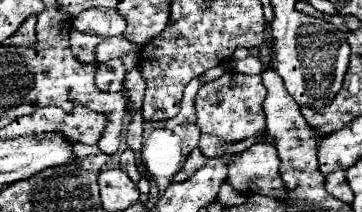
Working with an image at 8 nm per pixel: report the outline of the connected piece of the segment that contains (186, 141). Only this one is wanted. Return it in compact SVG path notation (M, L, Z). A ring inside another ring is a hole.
M195 78L187 88L185 88L185 96L183 96L183 104L181 104L181 112L179 116L167 120L167 122L145 122L145 130L143 130L143 164L147 174L151 176L151 180L163 190L165 186L169 186L173 182L173 176L181 170L181 166L185 164L189 152L199 144L199 130L195 126L195 94L197 88L201 88L201 78Z

